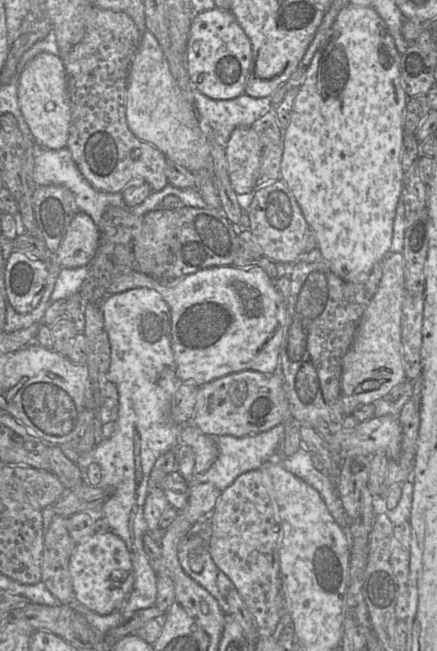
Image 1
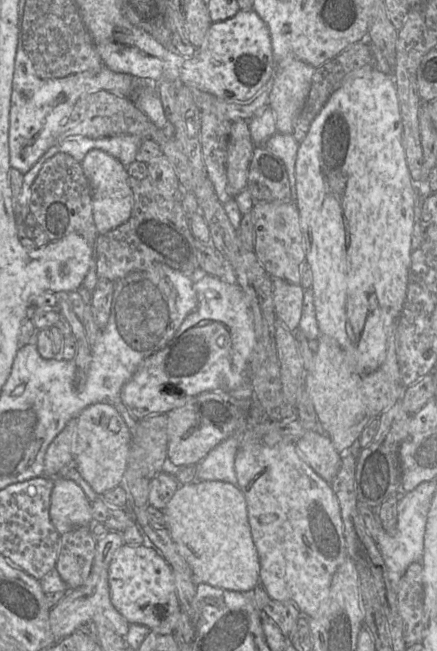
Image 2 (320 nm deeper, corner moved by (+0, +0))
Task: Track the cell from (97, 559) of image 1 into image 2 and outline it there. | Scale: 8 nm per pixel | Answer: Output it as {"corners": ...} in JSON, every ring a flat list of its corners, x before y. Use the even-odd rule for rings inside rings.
{"corners":[[147,542,142,545,123,544,109,564,108,582,114,607,129,623,145,625,151,631,160,634,172,634,181,606,176,593,173,570,153,546]]}

